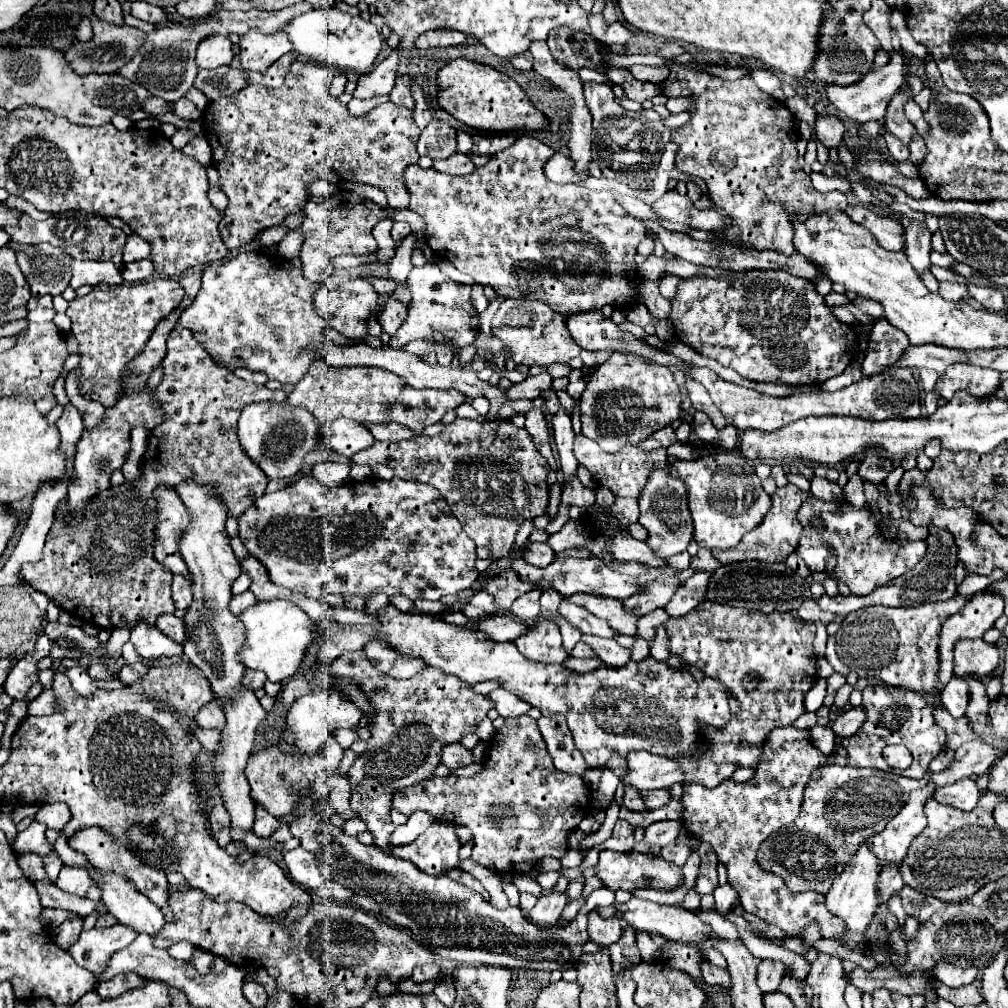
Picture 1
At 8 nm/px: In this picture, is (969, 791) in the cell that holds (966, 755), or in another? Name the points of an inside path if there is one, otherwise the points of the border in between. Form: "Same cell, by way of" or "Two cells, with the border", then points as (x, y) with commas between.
Two cells, with the border (936, 791), (940, 790), (942, 787), (945, 787), (947, 784), (956, 783), (956, 781), (959, 781), (964, 777), (971, 777), (972, 779), (976, 780)

